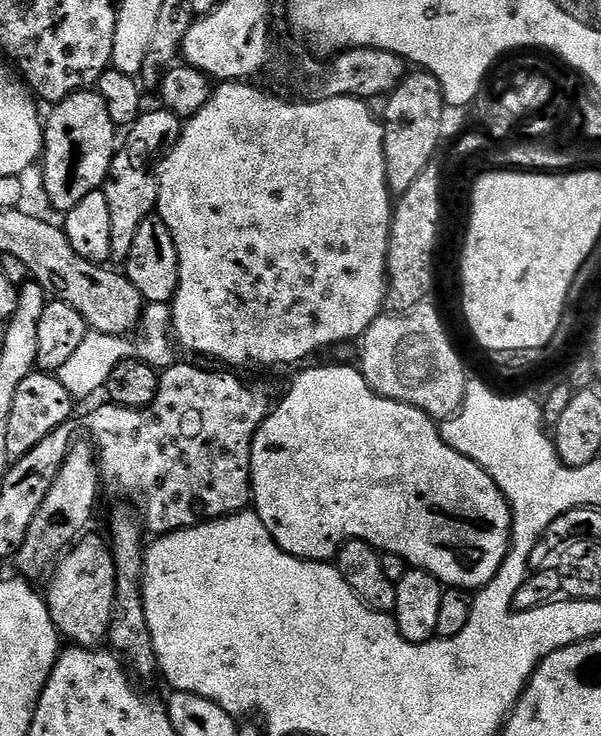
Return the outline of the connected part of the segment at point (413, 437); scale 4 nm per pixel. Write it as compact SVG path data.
M332 364L329 368L308 368L292 384L292 389L284 396L284 401L277 403L269 411L256 432L252 443L252 504L254 510L262 518L266 530L274 538L274 542L284 552L303 560L331 561L340 550L340 545L349 540L365 540L372 548L381 553L397 555L405 560L413 569L429 572L439 580L441 585L452 590L479 590L485 588L496 576L502 562L508 557L512 543L512 510L508 499L501 494L499 486L490 478L490 474L482 466L478 466L470 458L458 454L440 437L437 421L409 404L391 400L372 391L359 367L347 368L344 364Z

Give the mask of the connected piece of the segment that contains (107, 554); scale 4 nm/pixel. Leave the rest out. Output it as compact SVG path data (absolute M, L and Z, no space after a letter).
M90 536L73 544L60 557L47 581L46 603L50 618L61 637L77 648L103 645L112 627L112 611L116 609L116 567L111 547L98 537Z

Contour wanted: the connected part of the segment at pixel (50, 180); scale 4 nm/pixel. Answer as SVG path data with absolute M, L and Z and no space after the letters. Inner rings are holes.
M96 90L74 92L61 104L55 105L47 113L44 124L44 192L48 200L66 214L86 198L86 194L101 191L112 159L118 147L118 127L113 123L106 102Z

